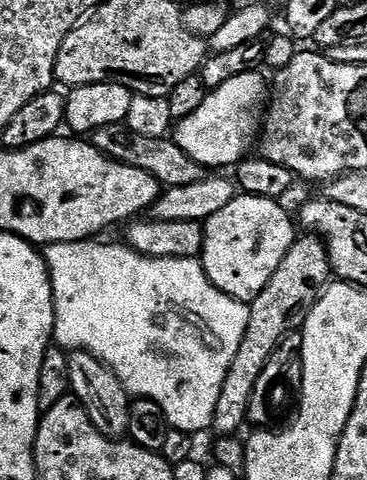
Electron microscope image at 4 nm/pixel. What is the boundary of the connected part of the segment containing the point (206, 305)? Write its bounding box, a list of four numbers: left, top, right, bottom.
[44,241,250,433]

